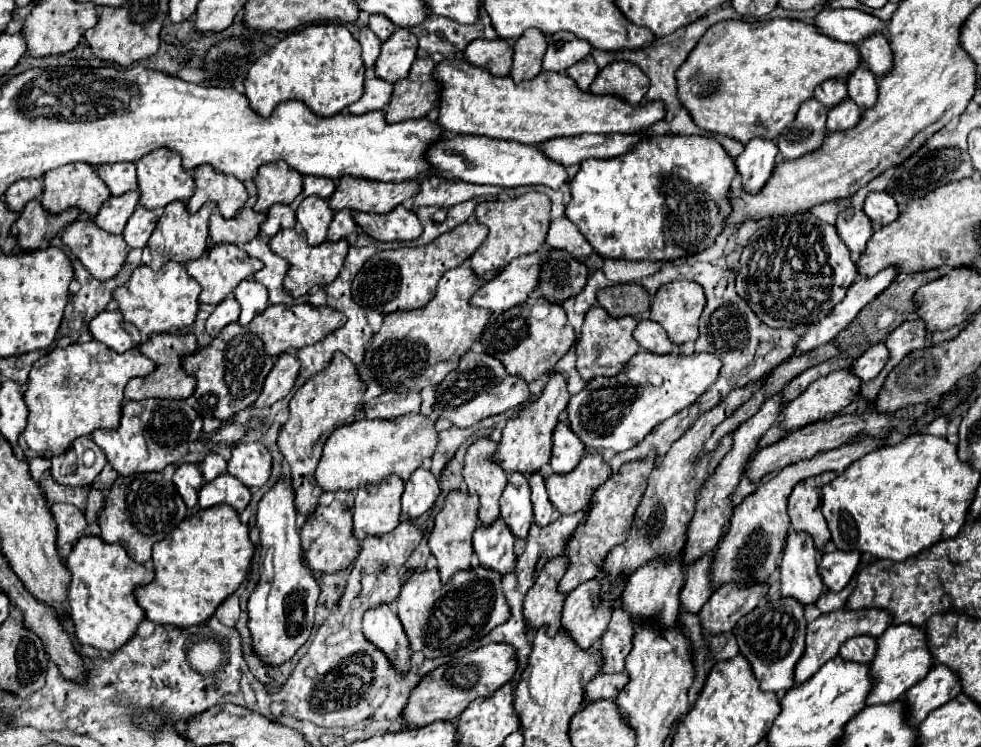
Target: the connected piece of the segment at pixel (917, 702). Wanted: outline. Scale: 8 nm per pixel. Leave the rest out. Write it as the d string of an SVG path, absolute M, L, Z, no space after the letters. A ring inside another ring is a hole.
M936 664L930 670L930 674L924 680L920 680L916 686L912 686L904 696L904 700L910 704L908 706L910 724L912 726L922 724L932 710L954 700L960 692L962 686L958 674L944 664Z

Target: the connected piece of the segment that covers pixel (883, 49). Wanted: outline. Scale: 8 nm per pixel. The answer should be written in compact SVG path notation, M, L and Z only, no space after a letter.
M872 34L868 38L864 38L858 46L860 58L862 62L874 72L874 76L882 76L886 74L886 70L892 68L892 50L888 46L888 38L882 34Z

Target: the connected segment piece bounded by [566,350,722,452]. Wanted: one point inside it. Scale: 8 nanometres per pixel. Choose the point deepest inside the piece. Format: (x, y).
(617, 412)

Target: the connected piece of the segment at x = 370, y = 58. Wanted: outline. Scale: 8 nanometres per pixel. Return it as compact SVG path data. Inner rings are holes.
M312 24L296 30L248 68L244 86L250 106L260 116L270 116L280 102L300 100L318 116L340 114L362 96L364 70L374 66L380 56L380 44L382 42L368 24L360 30L358 40L340 24ZM358 42L362 44L362 56Z

